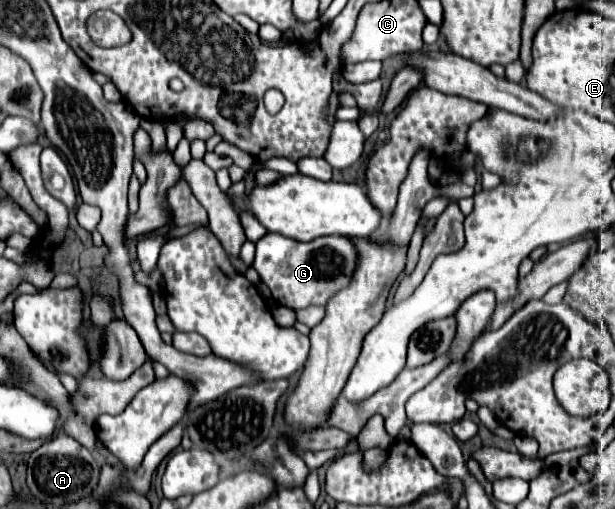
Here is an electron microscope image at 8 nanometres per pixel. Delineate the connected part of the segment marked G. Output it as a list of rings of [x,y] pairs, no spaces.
[[[265,234],[257,242],[253,268],[259,272],[273,298],[291,310],[301,310],[313,304],[325,306],[327,300],[349,284],[357,264],[357,250],[345,236],[321,236],[311,242],[297,242],[279,234]]]

